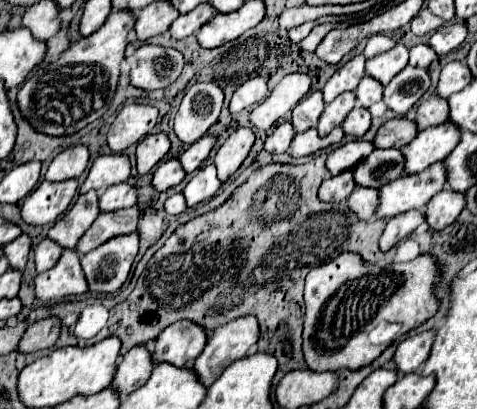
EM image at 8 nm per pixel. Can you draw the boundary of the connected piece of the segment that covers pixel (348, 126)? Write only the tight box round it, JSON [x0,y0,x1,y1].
[342,106,370,138]

